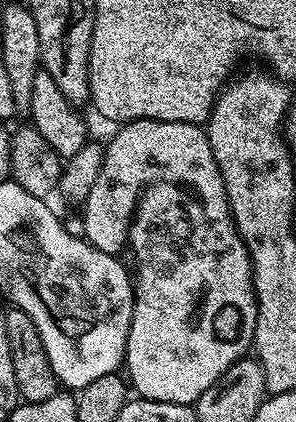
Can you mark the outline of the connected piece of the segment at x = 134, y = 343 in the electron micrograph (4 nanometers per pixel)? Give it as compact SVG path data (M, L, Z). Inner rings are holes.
M133 119L130 123L117 126L115 130L116 136L110 141L107 140L102 169L98 169L94 189L90 189L90 193L82 204L84 235L96 246L97 252L117 257L123 256L124 250L132 254L133 264L131 263L131 266L134 268L136 308L130 321L130 333L126 341L123 361L123 366L126 368L126 379L131 390L142 399L194 405L212 385L227 373L231 366L253 350L256 337L256 290L252 284L252 262L246 245L232 220L232 210L228 207L226 197L226 185L222 181L218 161L214 161L214 149L210 149L208 133L203 126L178 121Z

